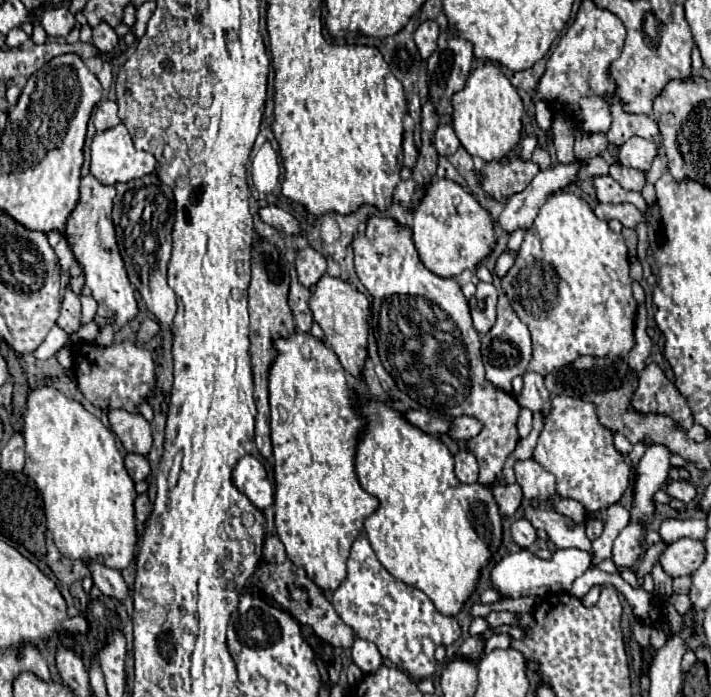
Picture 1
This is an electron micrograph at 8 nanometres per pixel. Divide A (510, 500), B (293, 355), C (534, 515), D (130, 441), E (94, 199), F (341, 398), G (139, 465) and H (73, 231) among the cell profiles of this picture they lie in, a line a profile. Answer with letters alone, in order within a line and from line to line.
A
B F
C
D
E H
G

